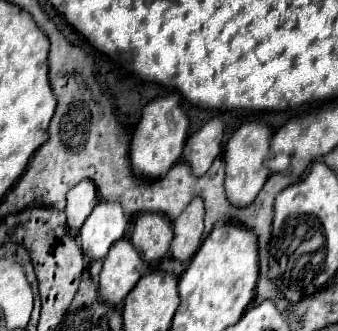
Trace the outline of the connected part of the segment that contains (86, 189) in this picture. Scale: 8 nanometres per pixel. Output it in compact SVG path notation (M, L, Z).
M82 179L78 185L74 185L66 195L66 217L68 227L72 233L76 233L82 225L82 221L92 211L92 205L96 205L96 185L90 179Z

